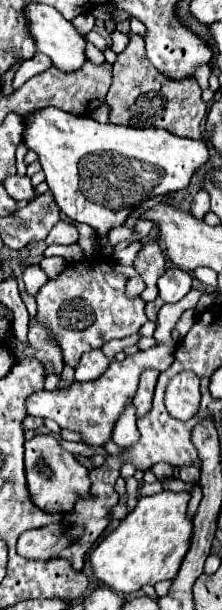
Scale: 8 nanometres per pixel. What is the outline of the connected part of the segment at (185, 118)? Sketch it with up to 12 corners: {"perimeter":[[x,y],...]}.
{"perimeter":[[129,33],[105,97],[109,123],[201,133],[195,77],[173,81]]}

